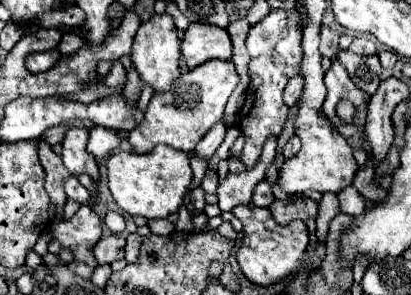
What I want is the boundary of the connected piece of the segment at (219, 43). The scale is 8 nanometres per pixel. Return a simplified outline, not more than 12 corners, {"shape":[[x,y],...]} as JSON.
{"shape":[[189,24],[183,36],[187,68],[229,60],[229,32]]}

